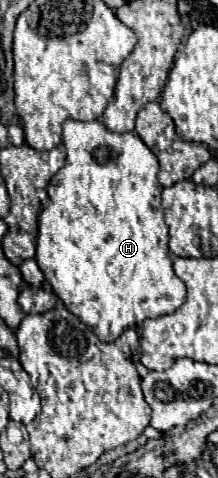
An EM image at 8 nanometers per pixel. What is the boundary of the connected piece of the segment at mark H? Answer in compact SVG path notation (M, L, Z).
M65 120L63 146L67 160L47 186L51 202L39 214L35 260L65 308L79 316L103 342L113 342L123 330L139 328L145 318L173 312L183 304L187 294L169 258L169 232L163 220L161 188L157 182L159 160L135 132L115 134L99 120Z

